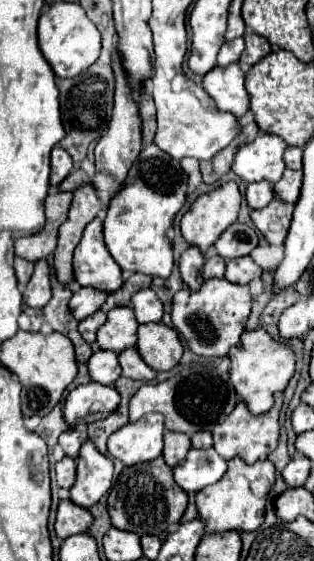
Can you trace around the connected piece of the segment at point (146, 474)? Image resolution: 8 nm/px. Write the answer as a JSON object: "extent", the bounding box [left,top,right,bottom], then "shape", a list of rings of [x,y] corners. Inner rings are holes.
{"extent":[107,456,187,538],"shape":[[[161,456],[151,462],[125,468],[107,498],[111,524],[119,530],[129,530],[139,536],[153,534],[165,538],[169,530],[173,530],[171,524],[179,524],[185,508],[187,494],[181,488],[177,488],[177,482],[173,480],[173,470],[165,464]]]}

